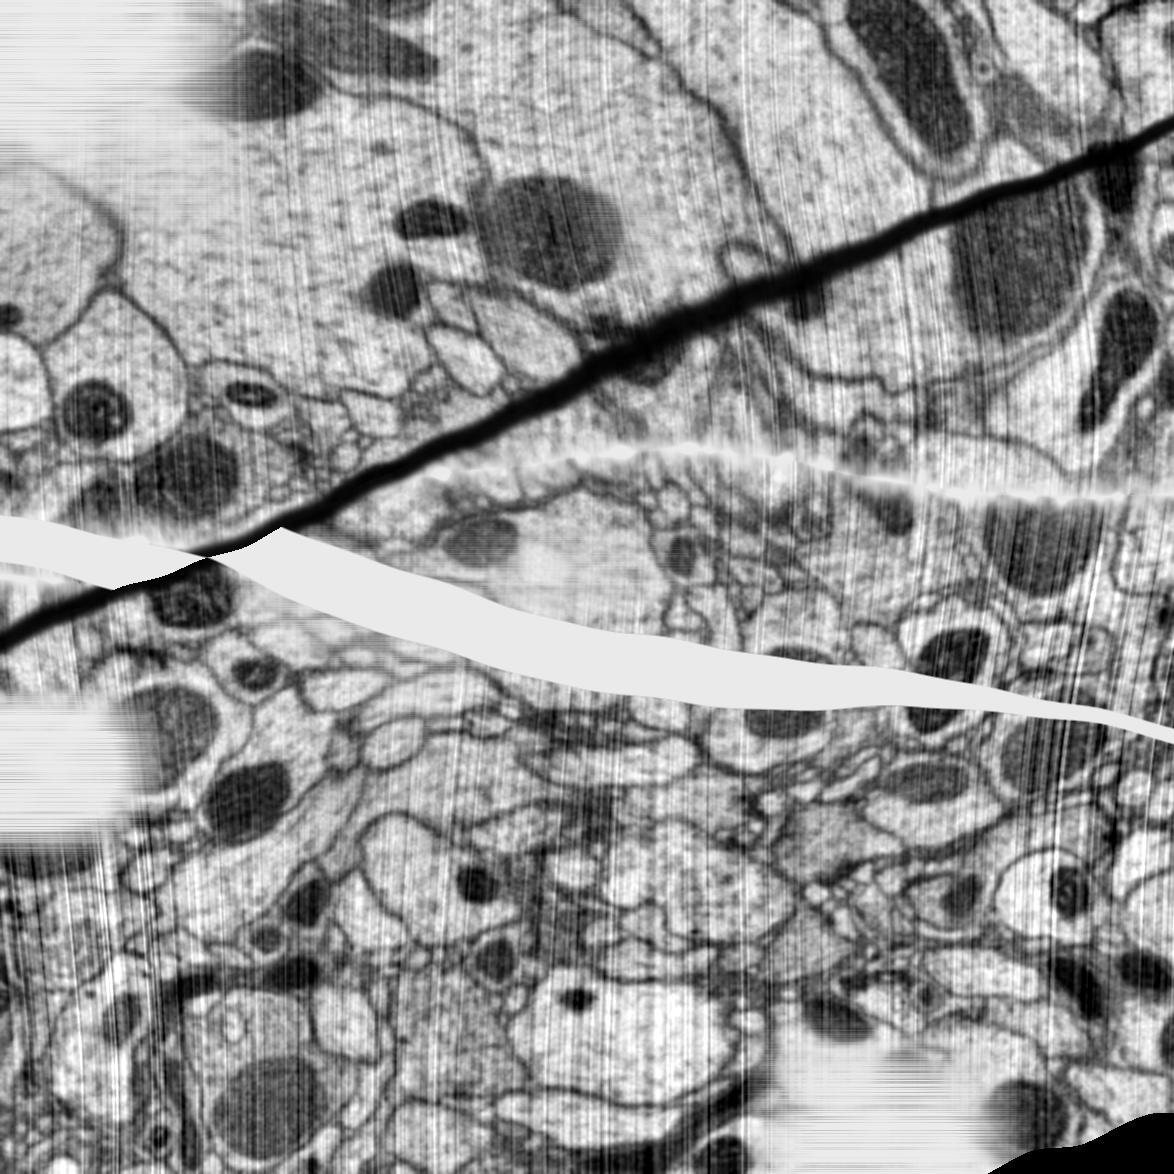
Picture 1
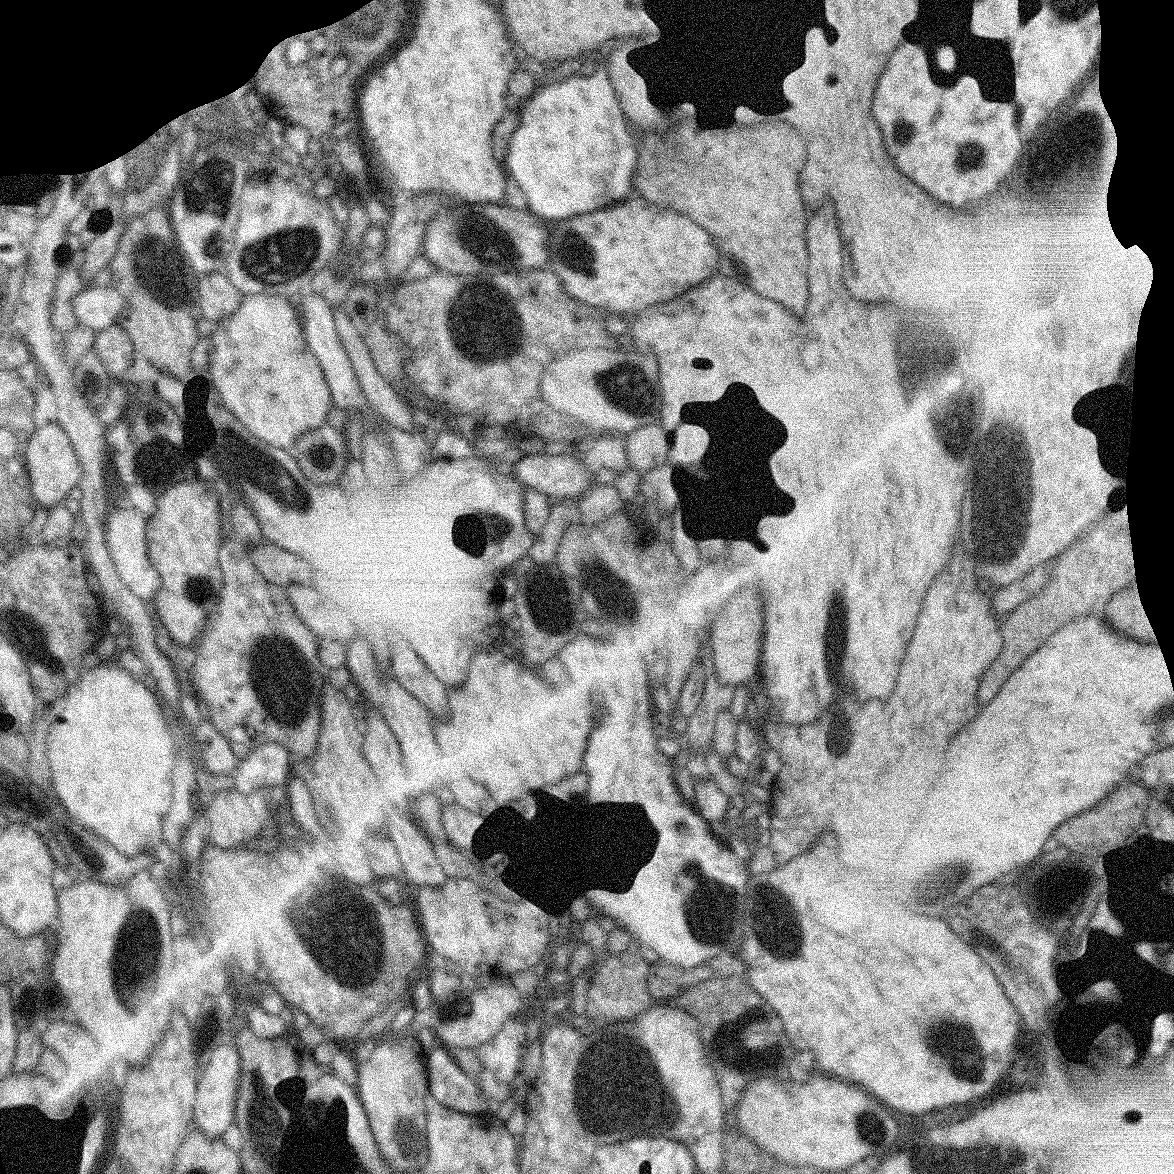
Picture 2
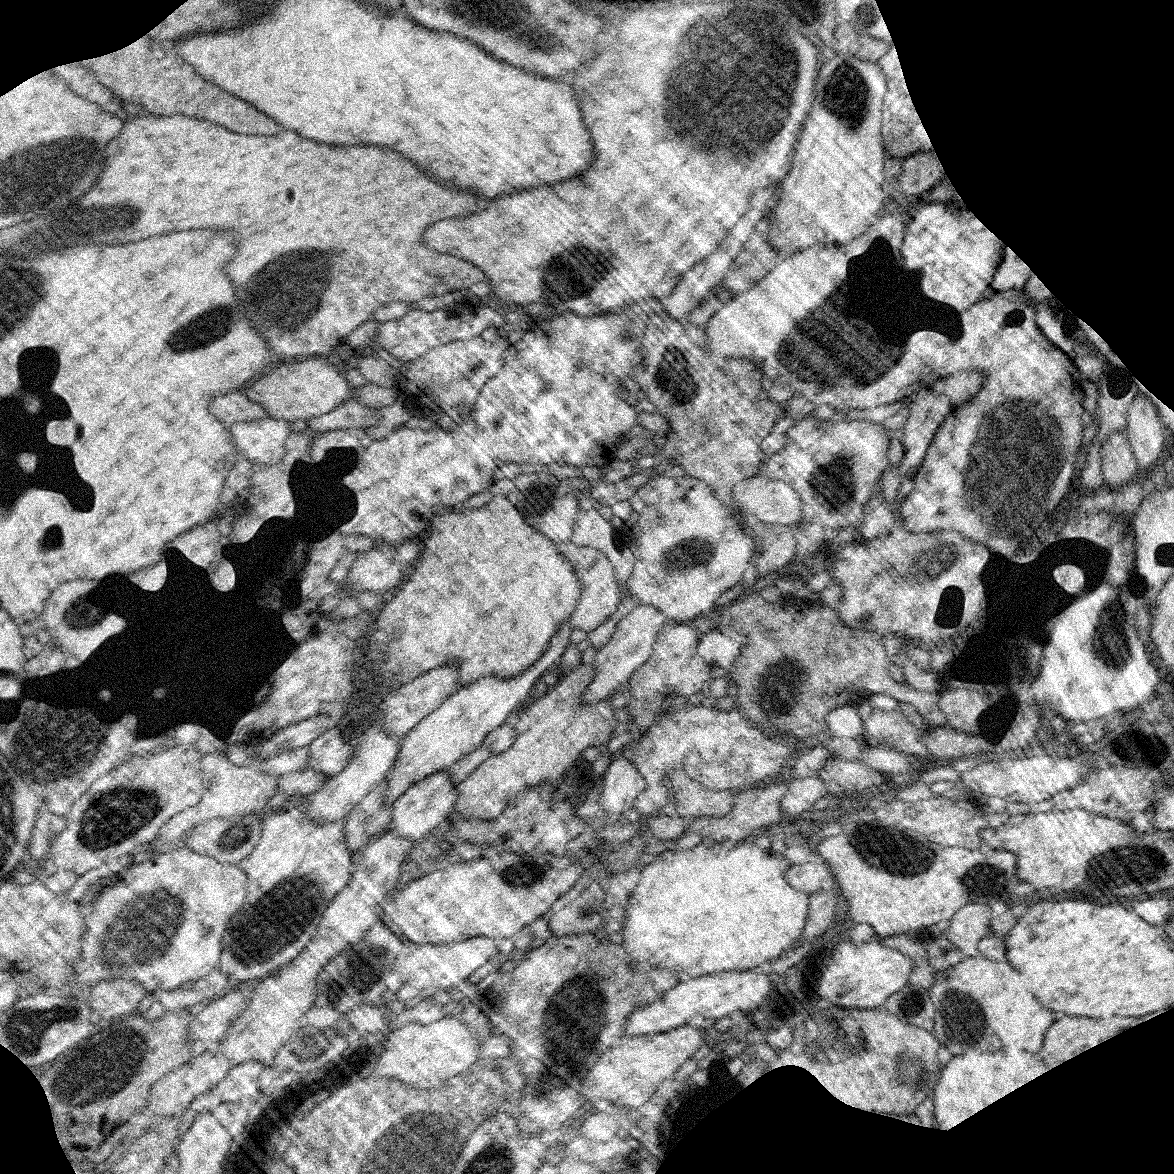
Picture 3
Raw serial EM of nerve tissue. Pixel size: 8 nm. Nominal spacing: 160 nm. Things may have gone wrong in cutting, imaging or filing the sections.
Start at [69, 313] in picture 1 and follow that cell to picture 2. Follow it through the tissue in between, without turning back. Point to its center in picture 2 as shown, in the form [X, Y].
[740, 184]

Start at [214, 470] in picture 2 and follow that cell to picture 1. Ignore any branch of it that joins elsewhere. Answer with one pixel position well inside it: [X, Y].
[285, 755]

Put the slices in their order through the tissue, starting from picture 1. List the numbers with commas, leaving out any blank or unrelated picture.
1, 3, 2

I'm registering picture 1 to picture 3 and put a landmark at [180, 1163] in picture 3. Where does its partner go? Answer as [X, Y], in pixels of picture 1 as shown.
[100, 969]

